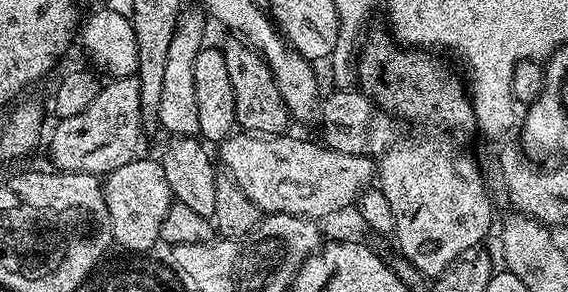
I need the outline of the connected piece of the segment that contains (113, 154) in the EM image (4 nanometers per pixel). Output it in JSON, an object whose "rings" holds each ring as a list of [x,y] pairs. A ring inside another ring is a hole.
{"rings":[[[134,77],[115,79],[106,84],[98,90],[95,101],[91,101],[83,113],[56,124],[58,127],[49,139],[49,155],[53,158],[52,166],[58,172],[78,171],[84,175],[104,177],[110,171],[119,169],[119,165],[127,165],[138,158],[137,146],[141,143],[143,132],[139,81]]]}

